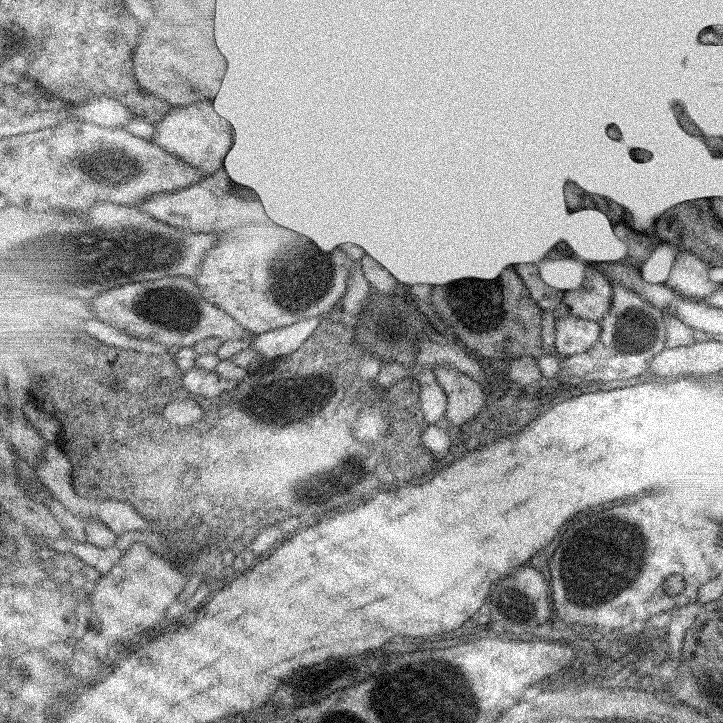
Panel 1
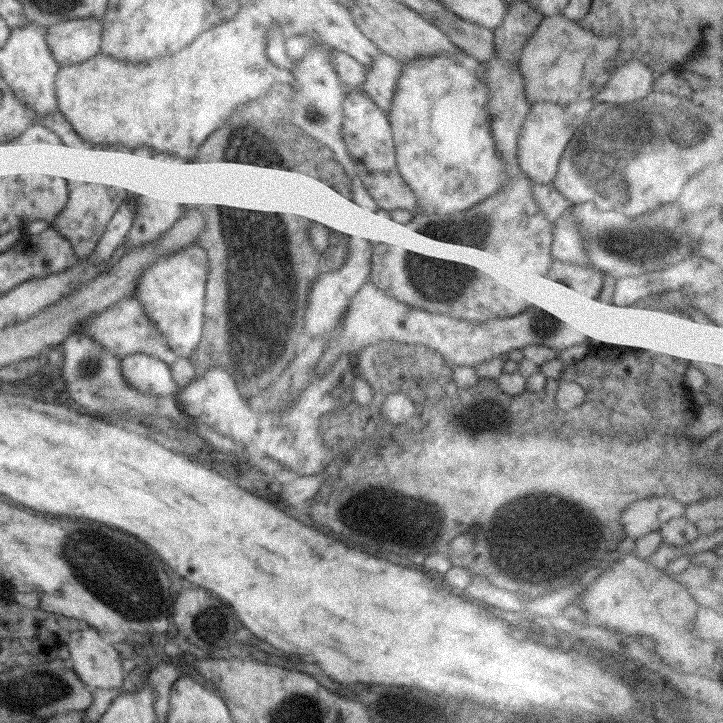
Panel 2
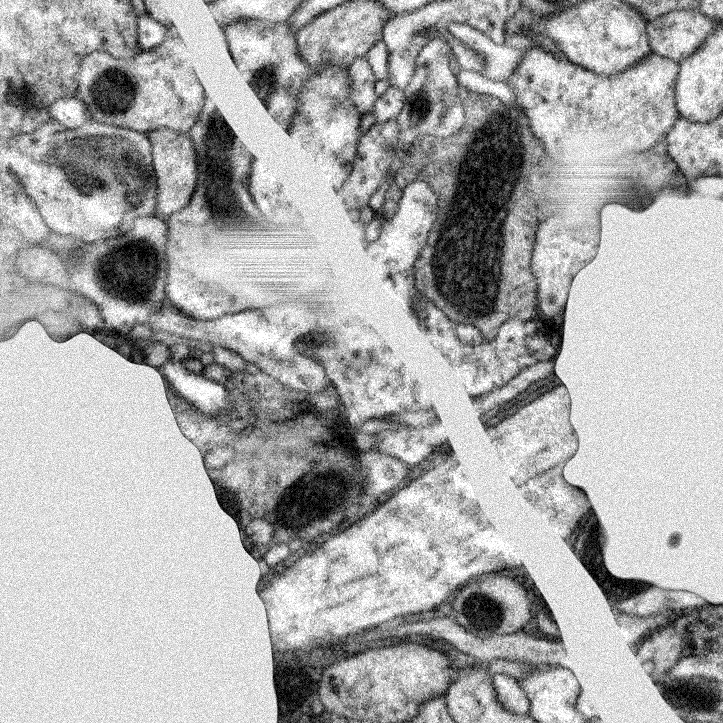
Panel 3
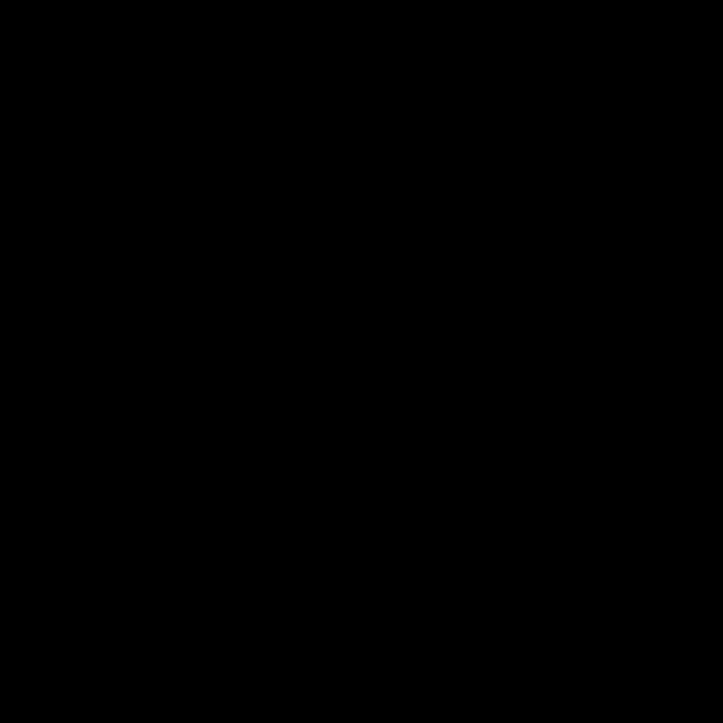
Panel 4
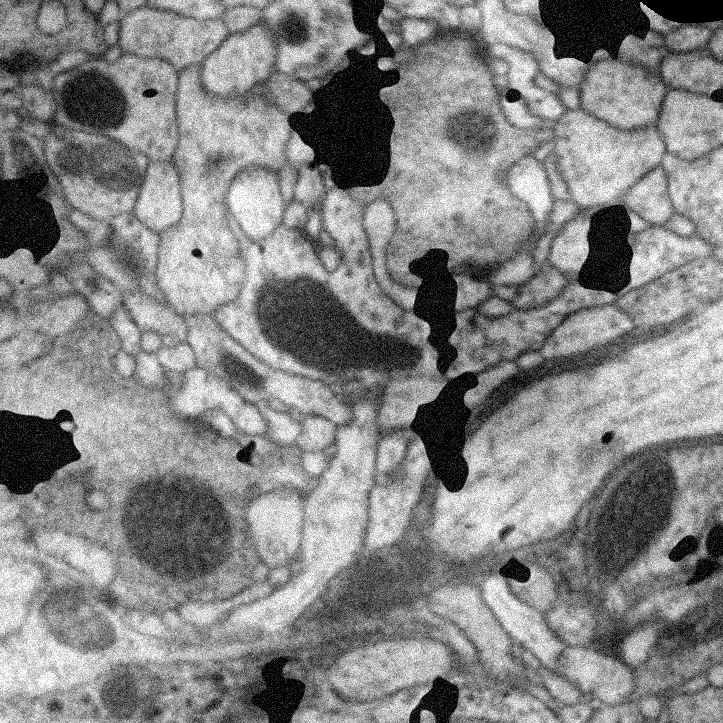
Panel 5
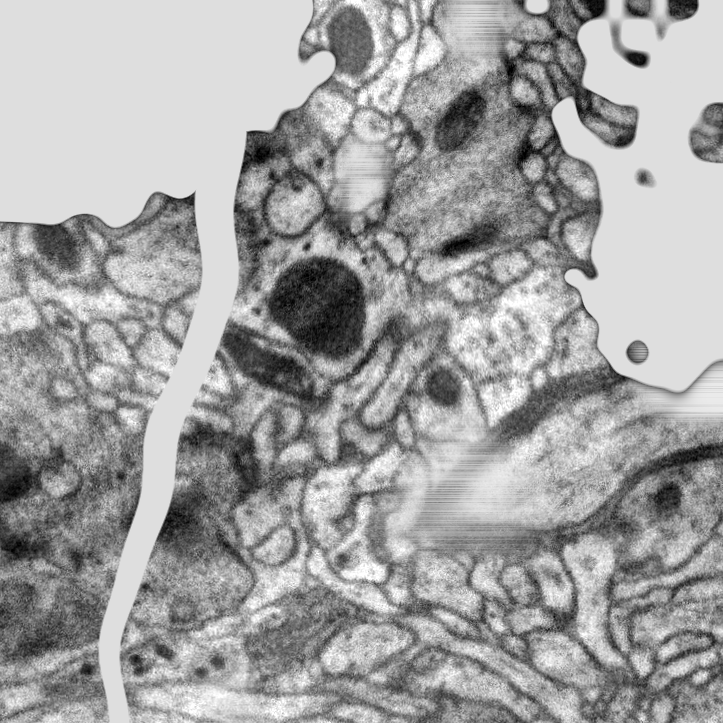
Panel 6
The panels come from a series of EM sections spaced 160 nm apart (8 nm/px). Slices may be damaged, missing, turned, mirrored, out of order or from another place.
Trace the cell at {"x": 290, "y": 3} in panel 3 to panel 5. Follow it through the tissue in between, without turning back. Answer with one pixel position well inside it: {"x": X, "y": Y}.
{"x": 188, "y": 44}

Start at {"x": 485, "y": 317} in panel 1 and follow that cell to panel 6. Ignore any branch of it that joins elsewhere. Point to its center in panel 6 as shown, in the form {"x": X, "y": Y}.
{"x": 461, "y": 182}

